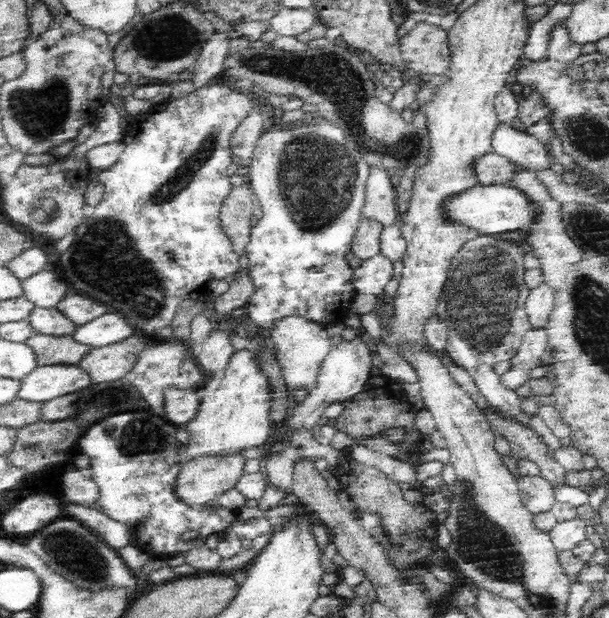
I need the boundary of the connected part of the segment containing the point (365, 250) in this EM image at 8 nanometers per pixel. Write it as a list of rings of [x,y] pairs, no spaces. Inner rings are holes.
[[[362,218],[352,242],[351,252],[362,260],[368,260],[381,251],[381,235],[384,226],[372,218]]]

